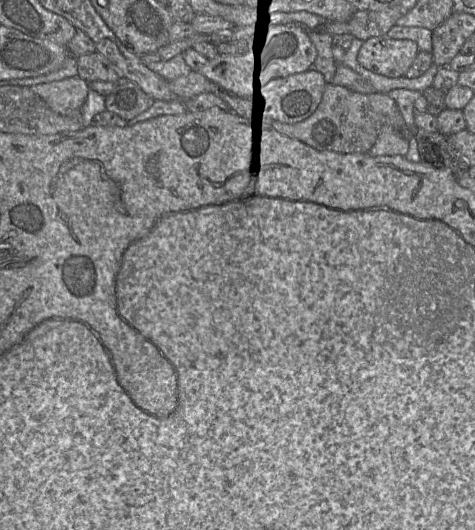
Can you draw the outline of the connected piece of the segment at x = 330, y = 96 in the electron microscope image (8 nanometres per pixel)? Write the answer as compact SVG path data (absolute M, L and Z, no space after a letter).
M327 84L320 105L309 118L296 124L277 123L282 134L318 151L335 153L368 153L384 126L392 127L408 140L413 136L389 95L379 92L362 94L332 84Z

